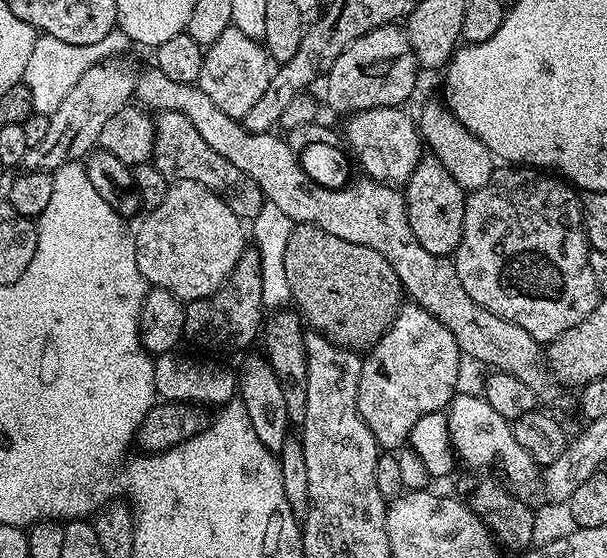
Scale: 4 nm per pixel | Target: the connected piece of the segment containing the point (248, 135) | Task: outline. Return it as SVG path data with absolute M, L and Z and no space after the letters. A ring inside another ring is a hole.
M148 65L145 71L143 68L139 72L135 98L156 113L182 113L182 117L186 117L186 121L190 121L194 129L202 133L202 141L206 141L206 145L218 153L221 161L236 166L239 171L246 173L246 177L254 177L265 200L278 205L278 209L282 209L282 213L286 213L293 224L309 223L326 229L326 233L334 233L334 237L342 237L342 241L354 241L354 245L366 245L366 249L382 253L382 257L390 261L394 273L398 273L405 296L438 317L438 321L442 321L442 325L454 333L461 356L468 358L469 355L492 367L488 369L518 377L522 385L530 385L530 389L534 389L541 404L552 403L559 397L562 387L548 370L546 351L541 343L530 337L526 329L478 305L478 301L474 301L474 297L462 289L456 264L451 258L435 255L418 245L418 237L414 237L414 229L410 229L403 190L389 187L387 183L376 183L367 177L361 178L357 187L323 188L315 184L303 172L297 152L292 150L287 138L280 136L279 139L276 133L267 131L247 131L241 120L222 113L222 109L218 109L218 105L214 105L214 101L202 93L200 86L173 81L154 65Z

